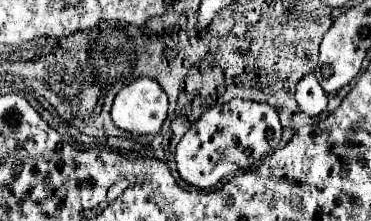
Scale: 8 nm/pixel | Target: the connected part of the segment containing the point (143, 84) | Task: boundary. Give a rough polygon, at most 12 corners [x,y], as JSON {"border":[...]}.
{"border":[[152,78],[124,86],[112,122],[132,134],[156,134],[168,98]]}

